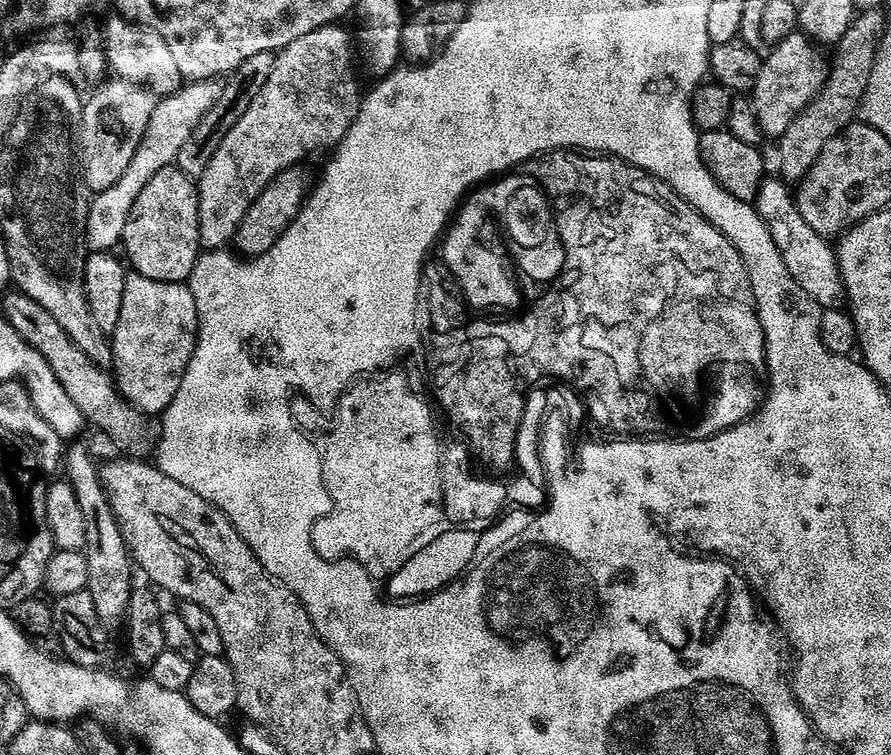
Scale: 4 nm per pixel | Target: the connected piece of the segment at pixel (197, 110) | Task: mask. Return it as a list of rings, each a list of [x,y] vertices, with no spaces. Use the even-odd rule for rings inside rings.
[[[198,80],[185,83],[179,91],[167,95],[166,100],[164,98],[159,101],[157,109],[154,110],[154,116],[150,119],[150,124],[146,129],[145,137],[142,138],[141,145],[138,146],[137,153],[134,154],[134,160],[130,163],[126,174],[123,174],[122,178],[114,183],[114,186],[99,193],[91,201],[88,218],[88,246],[92,252],[112,252],[115,244],[117,247],[123,241],[126,222],[130,218],[130,210],[134,210],[134,202],[138,202],[138,194],[142,194],[142,190],[146,190],[146,186],[150,186],[150,178],[154,178],[154,174],[173,167],[179,161],[182,146],[186,146],[186,142],[190,142],[190,134],[194,134],[194,130],[198,130],[198,122],[202,122],[202,118],[206,118],[206,114],[210,114],[210,110],[216,105],[217,95],[217,81]]]

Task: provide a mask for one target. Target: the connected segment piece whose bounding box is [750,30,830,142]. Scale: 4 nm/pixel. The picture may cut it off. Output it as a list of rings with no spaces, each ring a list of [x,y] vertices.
[[[796,31],[786,42],[775,45],[766,56],[758,82],[750,93],[750,101],[757,118],[757,124],[763,135],[772,142],[779,141],[781,136],[790,130],[794,118],[814,102],[814,98],[826,86],[828,81],[829,57],[824,57],[813,41],[801,31]]]

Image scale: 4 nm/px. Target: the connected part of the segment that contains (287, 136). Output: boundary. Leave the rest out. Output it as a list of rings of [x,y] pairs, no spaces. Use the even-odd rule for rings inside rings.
[[[329,26],[290,42],[276,56],[276,65],[262,86],[262,94],[250,102],[250,110],[242,114],[238,126],[222,138],[218,154],[210,158],[210,166],[198,178],[200,189],[200,246],[204,250],[224,250],[236,239],[236,231],[246,218],[246,210],[258,202],[262,190],[286,170],[303,165],[307,156],[315,154],[319,148],[335,149],[346,138],[360,113],[362,91],[356,81],[354,64],[354,40],[344,26]]]

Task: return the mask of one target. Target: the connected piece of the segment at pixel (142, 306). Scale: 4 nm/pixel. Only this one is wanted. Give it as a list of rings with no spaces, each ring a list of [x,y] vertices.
[[[135,274],[125,275],[124,281],[126,290],[123,294],[122,314],[118,318],[118,326],[110,333],[112,360],[116,363],[114,383],[120,395],[138,411],[149,418],[160,418],[168,411],[174,398],[178,398],[178,386],[182,386],[182,378],[186,378],[186,366],[190,366],[190,358],[194,358],[196,336],[200,332],[198,306],[187,283],[154,282],[154,278]]]

